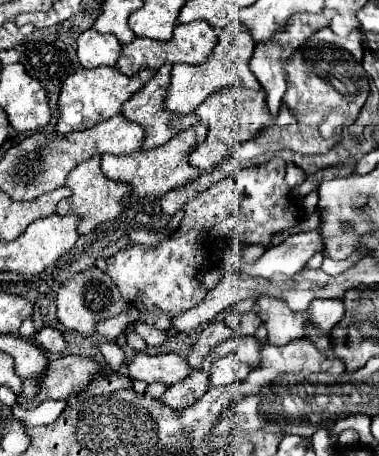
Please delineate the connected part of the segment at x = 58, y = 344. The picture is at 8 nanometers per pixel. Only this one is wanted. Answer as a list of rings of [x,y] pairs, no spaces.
[[[44,326],[40,332],[36,332],[36,342],[40,348],[44,348],[50,354],[64,354],[68,350],[68,342],[64,340],[64,336],[50,326]]]

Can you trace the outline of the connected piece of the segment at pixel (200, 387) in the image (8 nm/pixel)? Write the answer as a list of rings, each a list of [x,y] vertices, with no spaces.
[[[192,368],[188,378],[168,386],[160,400],[170,408],[186,408],[192,406],[208,388],[210,388],[208,372],[204,368]]]

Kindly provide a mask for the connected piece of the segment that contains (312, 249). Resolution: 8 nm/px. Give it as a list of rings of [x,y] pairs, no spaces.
[[[318,230],[300,232],[288,236],[282,244],[274,248],[266,248],[266,252],[256,260],[242,258],[242,272],[250,276],[274,276],[274,274],[286,274],[294,276],[308,258],[312,258],[316,252],[324,250],[324,242]]]

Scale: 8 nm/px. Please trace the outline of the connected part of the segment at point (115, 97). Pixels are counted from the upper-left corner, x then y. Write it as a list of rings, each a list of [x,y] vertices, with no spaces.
[[[98,66],[92,70],[82,68],[82,70],[74,72],[72,76],[68,76],[68,80],[64,80],[62,90],[60,90],[56,132],[64,136],[64,134],[74,132],[74,130],[92,128],[94,124],[116,116],[120,112],[122,104],[138,88],[142,88],[152,76],[154,76],[154,70],[140,70],[136,76],[124,76],[116,68],[110,68],[110,66]]]

